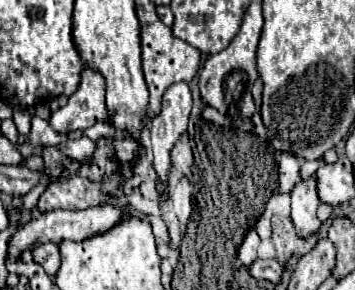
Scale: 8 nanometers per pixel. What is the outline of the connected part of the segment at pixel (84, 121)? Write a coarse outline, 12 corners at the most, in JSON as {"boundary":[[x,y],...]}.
{"boundary":[[83,69],[79,89],[49,125],[67,135],[107,119],[103,75]]}

